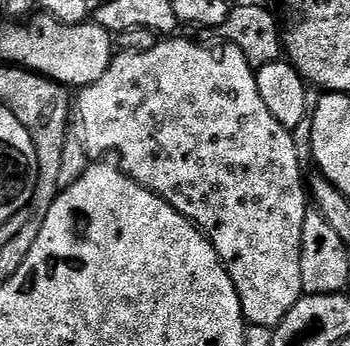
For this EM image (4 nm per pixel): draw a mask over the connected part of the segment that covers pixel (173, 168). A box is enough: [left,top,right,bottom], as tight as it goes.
[74,38,310,329]

